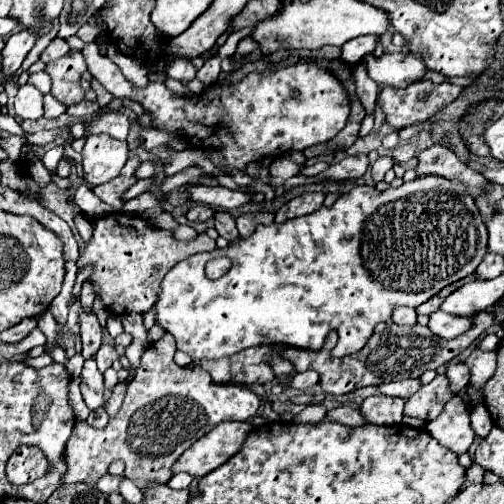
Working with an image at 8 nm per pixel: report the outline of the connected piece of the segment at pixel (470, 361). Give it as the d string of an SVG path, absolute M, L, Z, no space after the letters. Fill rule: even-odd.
M476 348L468 358L466 364L470 366L470 384L476 386L478 390L482 390L484 382L494 374L496 370L496 352L482 352L480 348Z

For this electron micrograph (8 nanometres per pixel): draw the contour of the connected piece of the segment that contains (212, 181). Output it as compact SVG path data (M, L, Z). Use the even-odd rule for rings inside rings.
M190 166L182 172L178 172L176 176L168 176L164 182L162 182L162 192L170 192L170 186L172 188L180 188L182 184L188 184L188 182L200 182L200 184L206 184L206 186L218 186L218 178L212 176L212 174L206 174L200 166Z

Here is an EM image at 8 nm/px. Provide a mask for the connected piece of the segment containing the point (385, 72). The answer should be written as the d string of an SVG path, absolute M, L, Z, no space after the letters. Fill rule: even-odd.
M398 52L398 54L384 54L380 58L368 56L368 76L376 84L388 84L394 88L406 88L414 80L420 80L426 66L418 54L410 52Z

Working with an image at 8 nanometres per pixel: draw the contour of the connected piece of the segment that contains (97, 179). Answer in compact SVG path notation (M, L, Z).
M92 134L82 148L84 180L92 186L114 180L128 156L126 140L110 138L108 134Z

